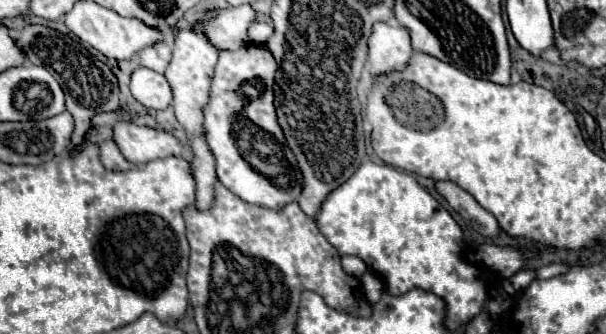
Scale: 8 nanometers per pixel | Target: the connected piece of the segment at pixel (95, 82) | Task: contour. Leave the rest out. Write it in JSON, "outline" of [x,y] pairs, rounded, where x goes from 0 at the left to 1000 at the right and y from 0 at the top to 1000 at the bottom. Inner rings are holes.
{"outline":[[[48,75],[35,93],[28,135],[35,147],[41,147],[45,177],[54,195],[74,201],[97,243],[101,266],[107,272],[111,332],[124,356],[124,392],[120,392],[120,410],[117,410],[120,422],[117,422],[114,446],[140,410],[140,392],[147,386],[147,356],[157,338],[196,326],[196,260],[193,260],[190,225],[180,213],[180,201],[173,189],[167,189],[160,171],[153,171],[144,147],[137,147],[117,111],[101,105],[97,93],[87,93],[71,75]]]}

